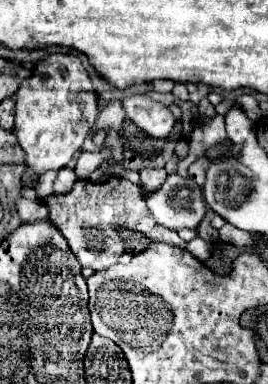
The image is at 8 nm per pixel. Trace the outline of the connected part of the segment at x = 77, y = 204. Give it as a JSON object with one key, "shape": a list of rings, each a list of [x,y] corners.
{"shape":[[[109,178],[103,184],[93,184],[89,180],[77,180],[73,190],[67,194],[51,194],[45,198],[45,204],[49,208],[49,218],[55,222],[55,226],[63,232],[63,236],[69,242],[71,252],[77,256],[81,266],[87,266],[91,270],[103,270],[119,260],[123,254],[121,236],[117,236],[119,226],[127,224],[149,224],[149,238],[153,242],[161,240],[165,244],[173,244],[179,248],[185,248],[187,242],[179,238],[175,230],[169,230],[165,226],[159,226],[149,212],[145,200],[141,198],[141,192],[135,184],[123,178]]]}

